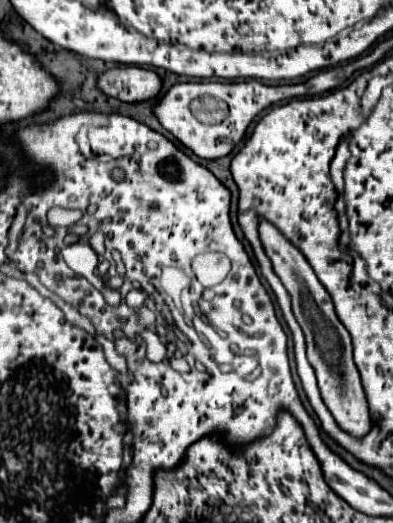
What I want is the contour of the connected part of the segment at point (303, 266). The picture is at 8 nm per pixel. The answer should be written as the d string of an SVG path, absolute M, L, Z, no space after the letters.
M265 218L259 220L259 236L261 236L261 244L265 248L265 254L269 256L271 264L273 264L273 272L281 278L281 282L285 284L285 290L291 296L293 314L295 314L295 318L301 324L301 330L305 334L307 360L317 374L317 382L319 382L323 402L327 404L329 412L333 414L333 418L341 430L345 430L357 438L367 436L373 428L373 420L369 416L369 404L365 400L365 392L361 388L361 378L359 378L357 366L353 362L351 336L345 330L345 326L341 324L341 320L337 318L329 292L317 280L313 268L309 266L309 262L301 254L301 250L297 246L293 246Z

